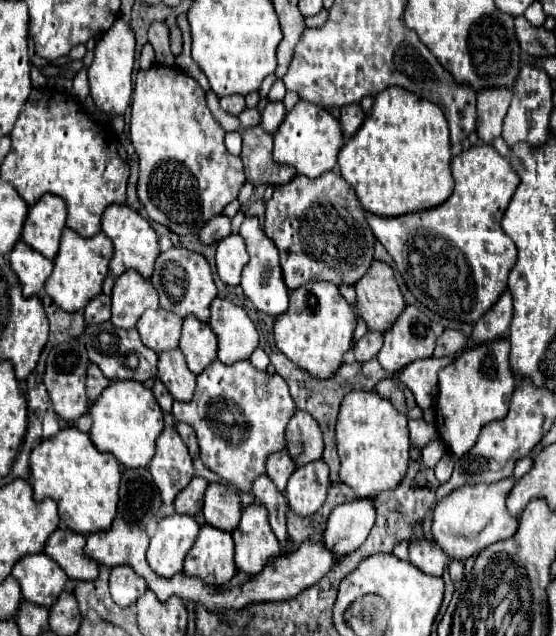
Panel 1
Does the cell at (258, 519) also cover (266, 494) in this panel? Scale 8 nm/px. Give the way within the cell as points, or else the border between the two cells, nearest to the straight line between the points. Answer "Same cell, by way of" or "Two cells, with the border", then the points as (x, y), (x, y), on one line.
Two cells, with the border (255, 502), (261, 503), (268, 510), (270, 527), (285, 550)

